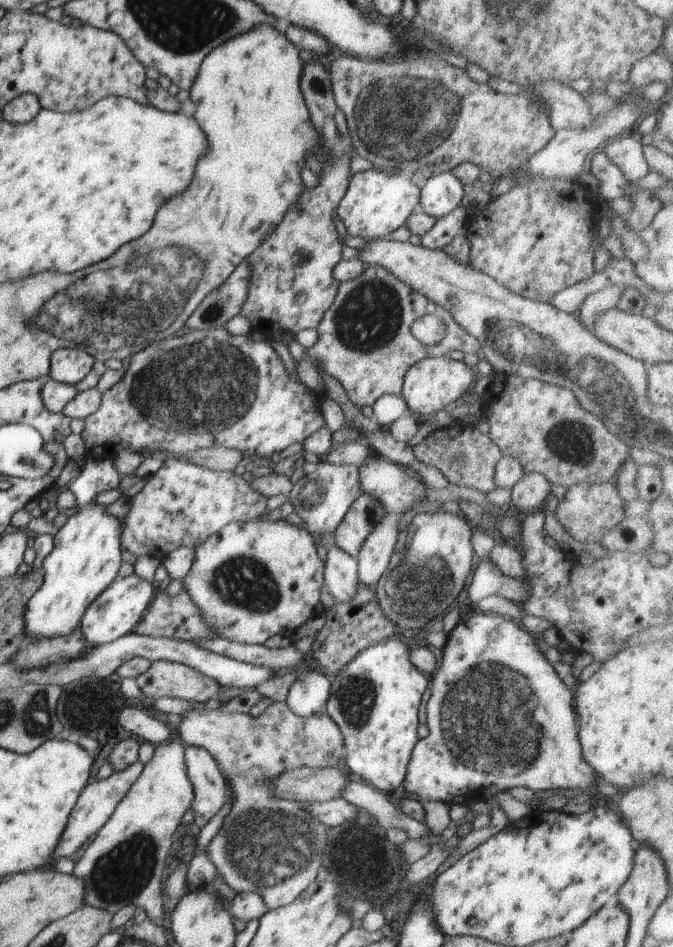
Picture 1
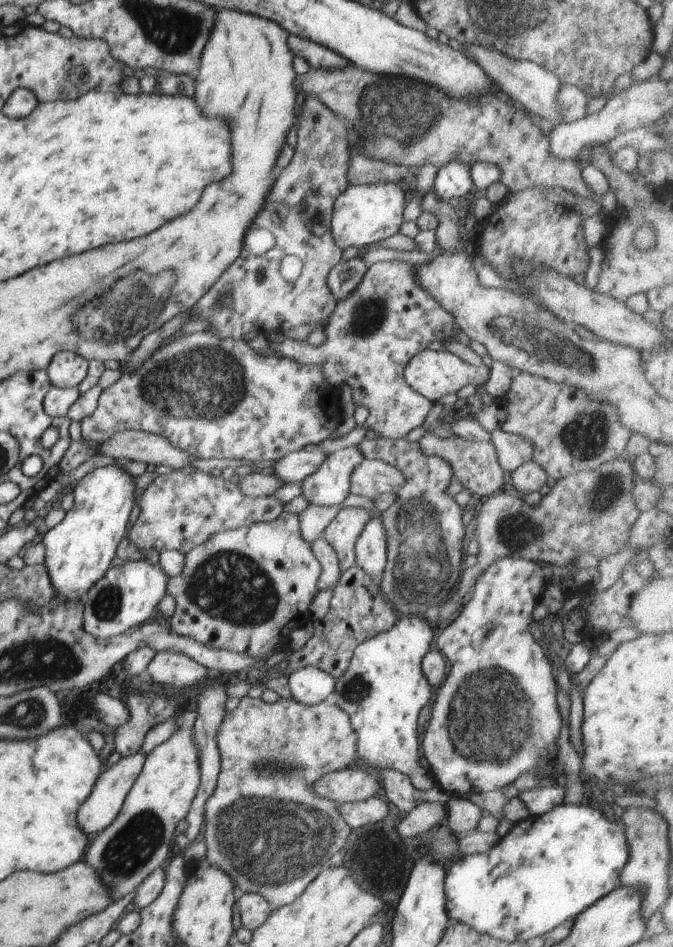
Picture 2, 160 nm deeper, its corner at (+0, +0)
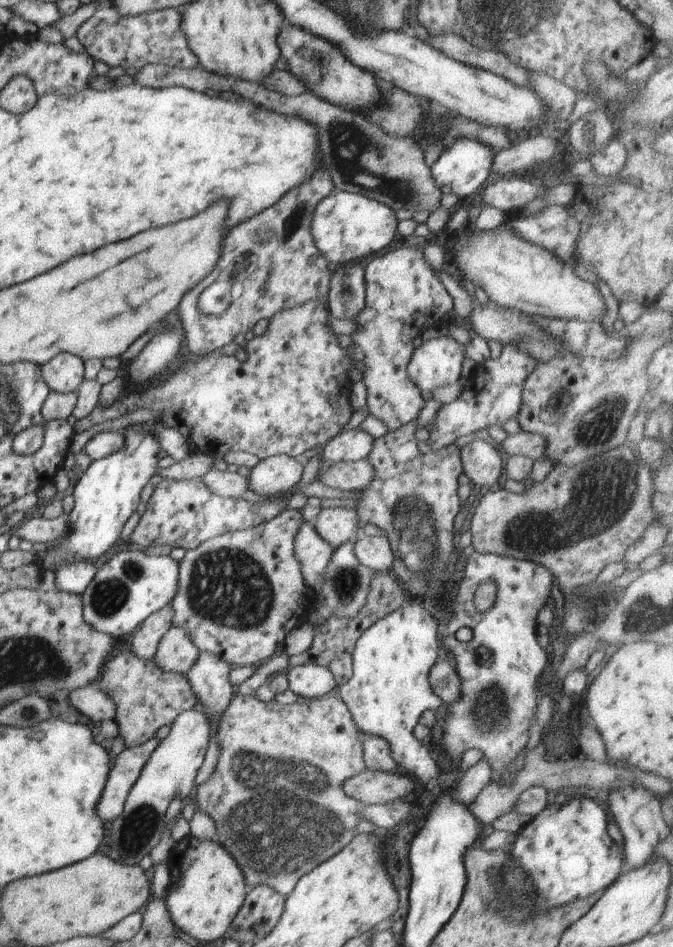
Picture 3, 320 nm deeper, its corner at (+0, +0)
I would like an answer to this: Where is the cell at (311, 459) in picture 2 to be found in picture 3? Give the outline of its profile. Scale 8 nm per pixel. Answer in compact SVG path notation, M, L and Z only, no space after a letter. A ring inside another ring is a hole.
M272 455L260 459L246 475L249 489L260 496L278 495L281 491L290 490L300 482L304 466L294 457L288 455Z

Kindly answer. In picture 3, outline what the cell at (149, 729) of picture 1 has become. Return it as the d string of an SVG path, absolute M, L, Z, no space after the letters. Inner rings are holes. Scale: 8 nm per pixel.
M90 684L71 690L68 697L68 702L92 722L115 718L117 708L114 701L96 685Z

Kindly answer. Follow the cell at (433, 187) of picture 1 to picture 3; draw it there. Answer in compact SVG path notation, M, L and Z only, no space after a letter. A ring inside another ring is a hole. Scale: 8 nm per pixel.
M460 137L444 149L438 160L431 166L435 185L442 194L454 194L460 199L473 196L491 180L494 159L495 152L492 147L468 137Z

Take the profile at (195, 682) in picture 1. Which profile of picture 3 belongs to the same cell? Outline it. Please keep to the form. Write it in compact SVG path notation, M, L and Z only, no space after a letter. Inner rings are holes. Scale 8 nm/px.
M172 626L160 639L153 659L166 672L186 675L195 663L199 651L184 627Z

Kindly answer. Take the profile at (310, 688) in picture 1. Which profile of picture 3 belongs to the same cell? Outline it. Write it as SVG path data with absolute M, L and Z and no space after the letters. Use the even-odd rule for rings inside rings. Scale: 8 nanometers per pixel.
M319 664L290 666L285 673L289 689L299 698L318 699L337 685L330 669Z

